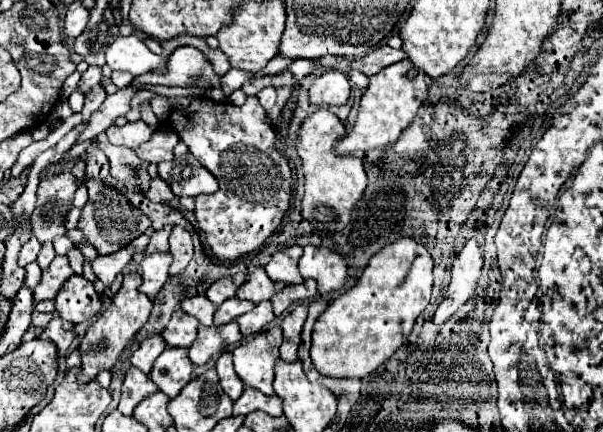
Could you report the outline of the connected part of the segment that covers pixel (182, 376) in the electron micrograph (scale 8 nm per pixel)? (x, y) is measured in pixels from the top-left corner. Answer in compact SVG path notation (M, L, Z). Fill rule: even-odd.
M167 347L165 353L155 361L149 377L155 381L159 391L165 391L171 399L193 379L193 363L187 357L187 349Z

